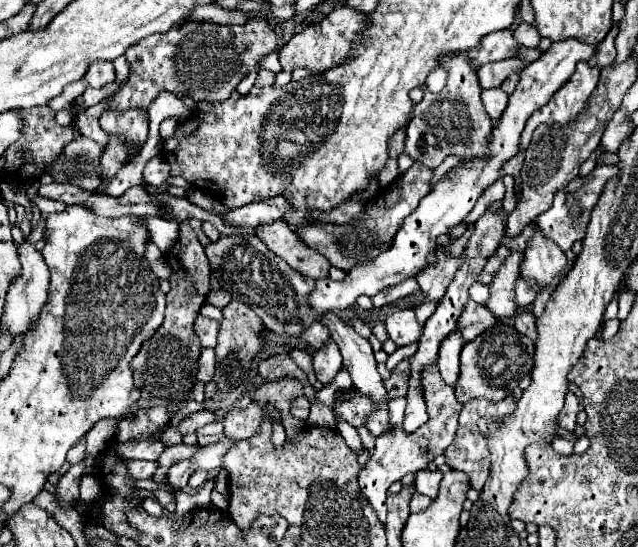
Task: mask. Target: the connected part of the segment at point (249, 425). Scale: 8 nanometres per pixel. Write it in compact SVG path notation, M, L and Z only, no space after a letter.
M251 401L251 405L247 409L241 409L241 407L235 407L231 409L225 419L223 419L223 425L225 425L225 435L227 437L233 437L233 439L247 439L251 435L257 433L259 425L263 423L263 419L271 419L271 423L281 423L281 411L271 405L271 403L257 403L257 401Z

